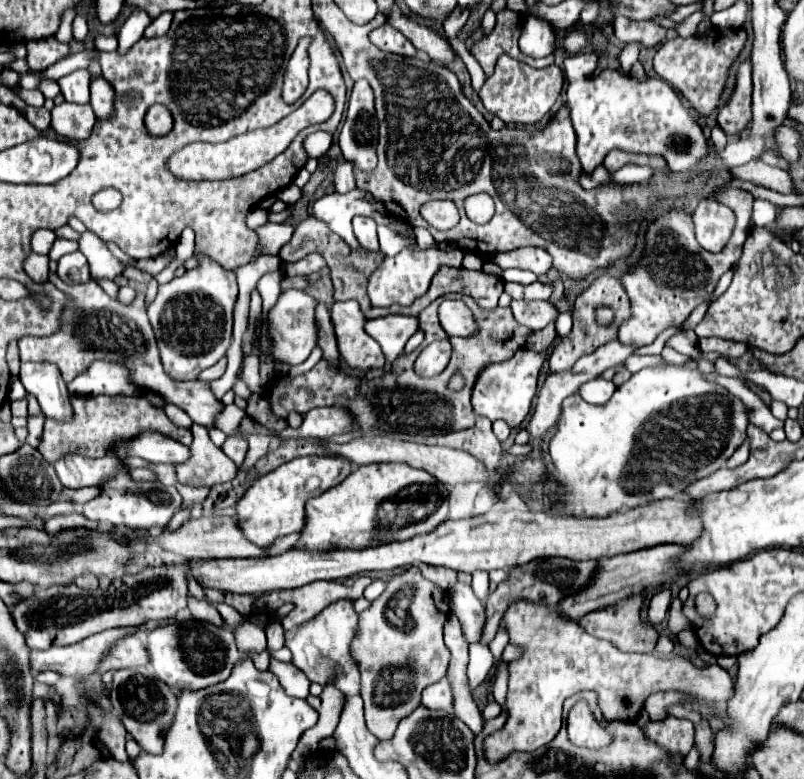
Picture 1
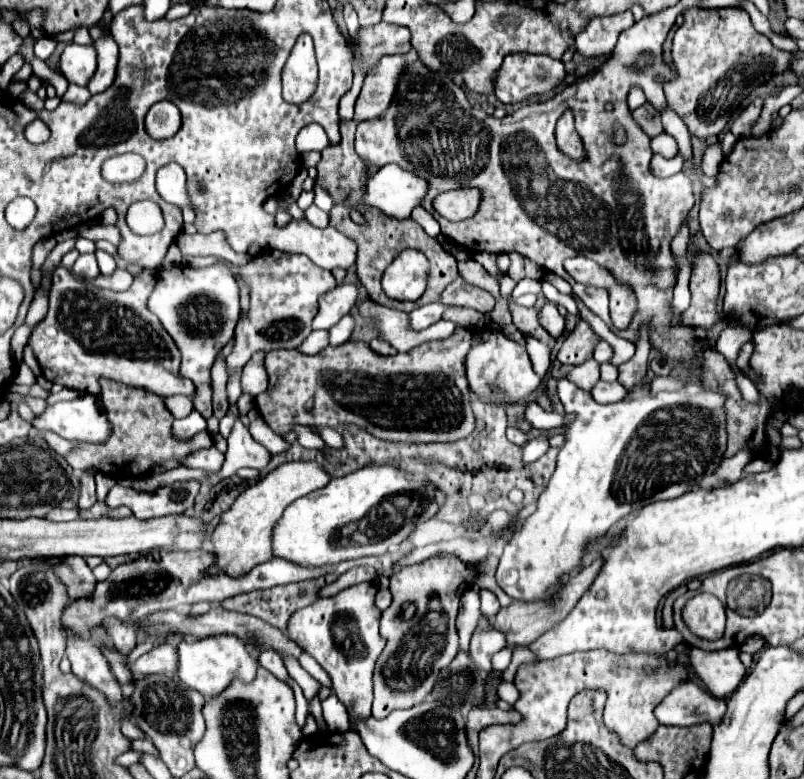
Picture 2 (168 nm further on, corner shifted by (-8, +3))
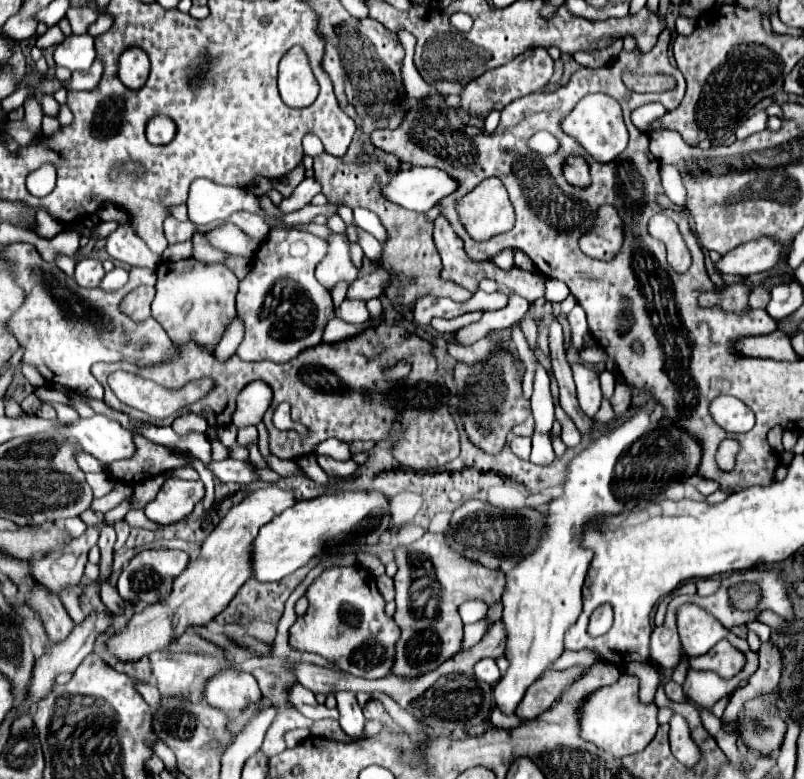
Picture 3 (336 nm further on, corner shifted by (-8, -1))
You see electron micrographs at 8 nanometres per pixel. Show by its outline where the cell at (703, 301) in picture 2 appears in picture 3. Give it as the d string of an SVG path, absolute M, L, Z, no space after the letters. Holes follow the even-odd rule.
M730 284L730 286L722 286L714 292L700 294L698 302L702 308L720 306L726 312L746 312L750 308L748 296L750 296L750 290L744 284Z

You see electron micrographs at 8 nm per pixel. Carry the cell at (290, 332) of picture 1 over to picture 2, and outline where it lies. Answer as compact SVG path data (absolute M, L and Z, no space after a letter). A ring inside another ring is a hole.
M340 284L332 292L320 298L320 310L314 318L314 328L332 328L344 314L356 308L358 304L358 286Z

